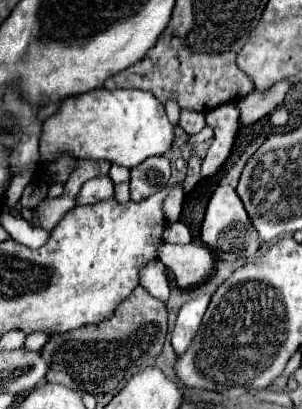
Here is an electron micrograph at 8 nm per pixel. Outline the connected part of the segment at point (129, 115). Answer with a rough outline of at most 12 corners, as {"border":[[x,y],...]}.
{"border":[[144,90],[66,98],[42,124],[60,154],[134,168],[170,150],[174,126]]}

